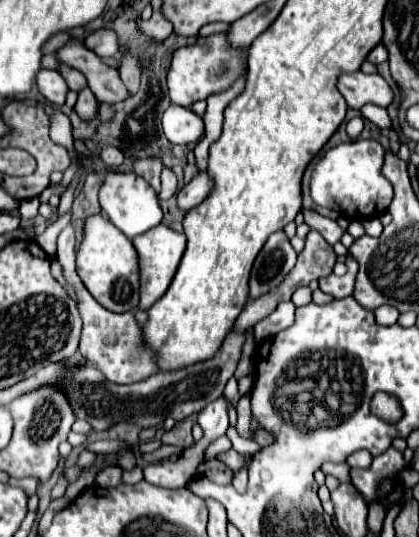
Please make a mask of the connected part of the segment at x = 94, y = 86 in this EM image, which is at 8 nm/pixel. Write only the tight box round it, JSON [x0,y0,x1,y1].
[58,38,130,102]

